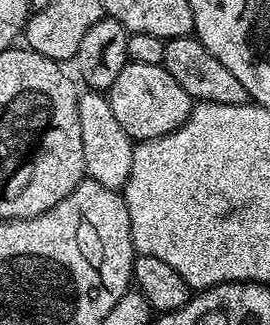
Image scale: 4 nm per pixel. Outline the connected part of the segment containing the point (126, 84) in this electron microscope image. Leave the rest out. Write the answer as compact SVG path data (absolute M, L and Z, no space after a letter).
M128 62L115 77L107 92L111 110L115 113L119 125L134 141L158 139L175 129L179 129L193 112L195 100L186 93L183 85L167 73L163 65L139 65Z

